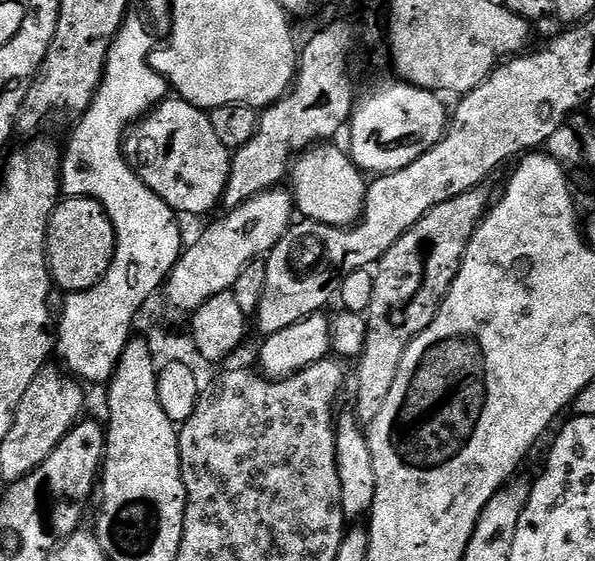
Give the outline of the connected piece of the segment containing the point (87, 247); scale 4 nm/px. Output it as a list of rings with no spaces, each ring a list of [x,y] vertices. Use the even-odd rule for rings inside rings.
[[[65,197],[58,202],[48,223],[45,253],[50,276],[59,289],[81,293],[97,285],[110,269],[116,250],[114,225],[101,203],[90,197]]]

